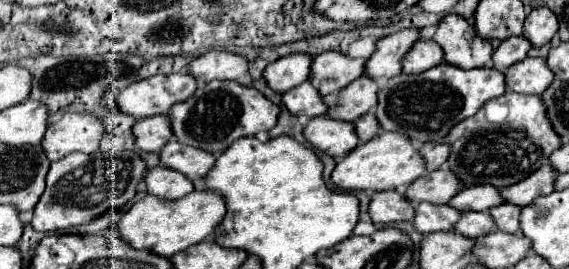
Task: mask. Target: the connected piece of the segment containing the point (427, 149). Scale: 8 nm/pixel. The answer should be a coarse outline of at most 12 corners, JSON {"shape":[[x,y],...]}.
{"shape":[[423,143],[419,155],[427,171],[439,169],[449,157],[449,143]]}

